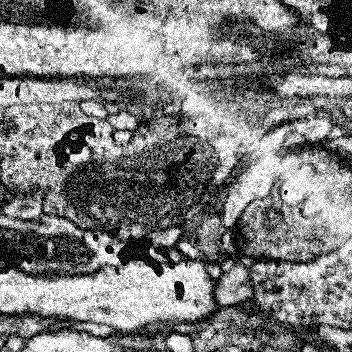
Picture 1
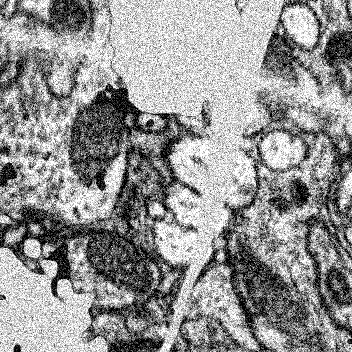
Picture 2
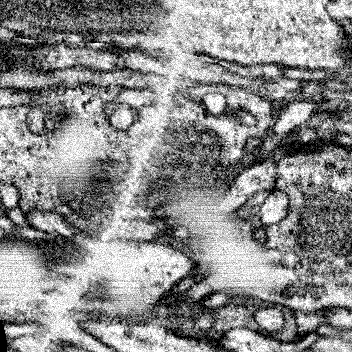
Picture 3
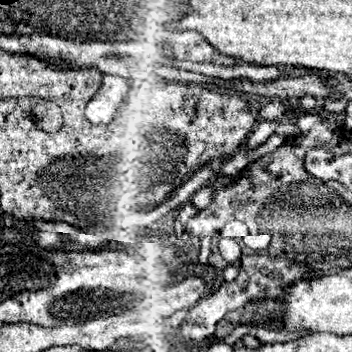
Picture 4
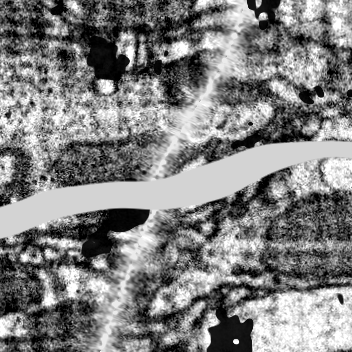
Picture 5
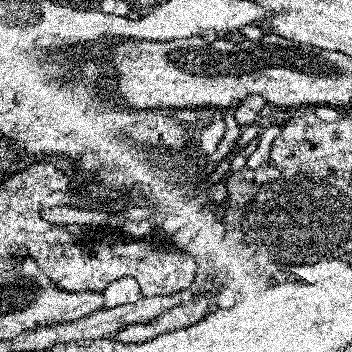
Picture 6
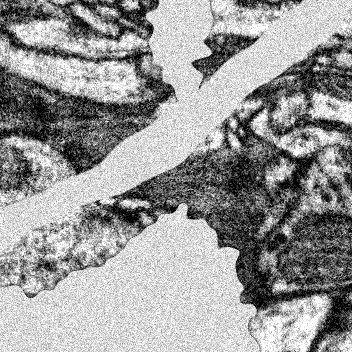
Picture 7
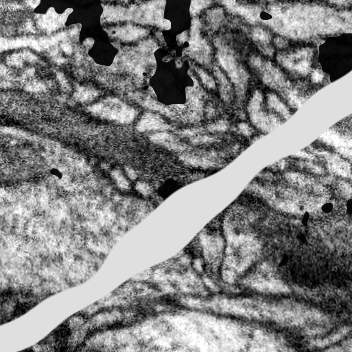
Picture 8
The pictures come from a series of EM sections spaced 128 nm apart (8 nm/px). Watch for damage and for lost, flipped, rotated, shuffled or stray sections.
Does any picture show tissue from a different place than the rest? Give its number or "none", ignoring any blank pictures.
2

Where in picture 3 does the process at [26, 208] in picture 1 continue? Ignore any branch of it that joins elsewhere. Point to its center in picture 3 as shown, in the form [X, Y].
[46, 222]

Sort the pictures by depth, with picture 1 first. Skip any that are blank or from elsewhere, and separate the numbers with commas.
1, 3, 4, 5, 6, 7, 8

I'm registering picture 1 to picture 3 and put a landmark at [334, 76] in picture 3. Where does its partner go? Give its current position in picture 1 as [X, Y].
[335, 79]

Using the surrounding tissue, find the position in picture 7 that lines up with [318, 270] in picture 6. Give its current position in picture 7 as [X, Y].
[344, 294]

